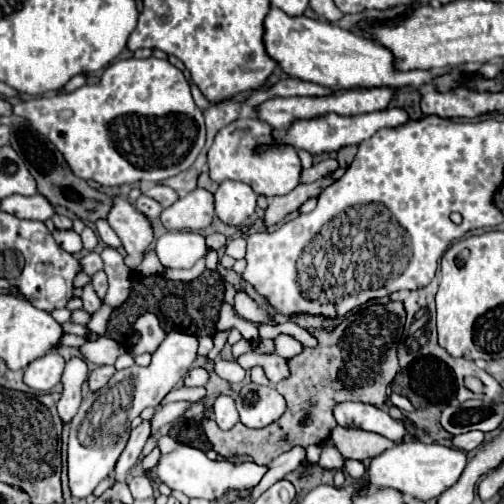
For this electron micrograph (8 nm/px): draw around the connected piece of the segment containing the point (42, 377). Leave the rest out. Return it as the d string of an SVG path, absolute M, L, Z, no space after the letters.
M55 351L47 353L47 357L41 357L39 361L33 361L23 375L23 383L37 391L51 391L59 381L65 367L65 359Z

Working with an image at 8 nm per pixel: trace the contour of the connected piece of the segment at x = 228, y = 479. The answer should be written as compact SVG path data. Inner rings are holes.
M179 445L175 453L169 453L167 457L161 455L157 463L157 475L163 483L167 483L173 491L181 491L187 497L199 497L207 501L217 501L221 497L227 497L229 493L245 493L259 485L263 475L267 473L267 465L259 465L255 461L243 461L235 463L231 459L219 457L211 461L201 449L191 445Z

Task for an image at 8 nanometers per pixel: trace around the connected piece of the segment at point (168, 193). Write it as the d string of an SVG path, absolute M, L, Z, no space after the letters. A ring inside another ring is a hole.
M153 185L153 187L149 187L145 191L145 195L151 197L151 199L155 199L157 203L161 203L163 209L165 207L171 207L179 199L179 195L171 187L165 187L165 185Z

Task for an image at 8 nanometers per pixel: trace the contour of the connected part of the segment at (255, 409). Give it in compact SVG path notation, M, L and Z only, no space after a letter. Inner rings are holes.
M255 383L245 385L237 393L235 405L241 423L251 429L261 429L275 423L287 409L283 395L279 395L275 387L263 387Z

